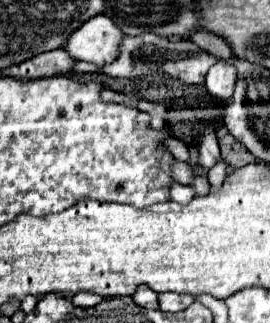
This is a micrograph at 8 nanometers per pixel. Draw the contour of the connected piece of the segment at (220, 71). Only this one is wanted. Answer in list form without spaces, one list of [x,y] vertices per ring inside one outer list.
[[[213,64],[205,76],[205,86],[211,92],[211,96],[227,100],[233,96],[235,90],[235,82],[237,82],[237,70],[233,64]]]

